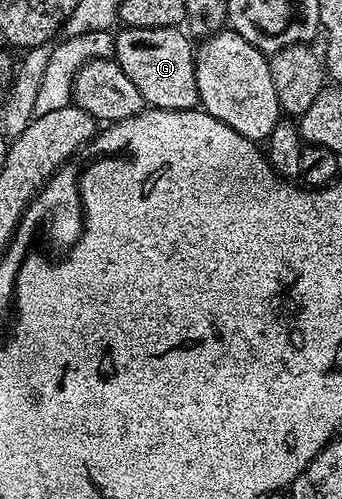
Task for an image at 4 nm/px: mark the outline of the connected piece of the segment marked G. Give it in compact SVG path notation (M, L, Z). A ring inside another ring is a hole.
M123 27L114 34L113 58L129 75L133 87L141 91L144 102L152 109L181 111L199 105L197 75L195 74L195 49L192 38L179 27Z

